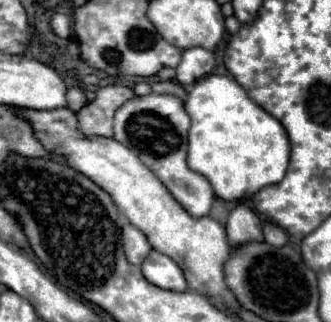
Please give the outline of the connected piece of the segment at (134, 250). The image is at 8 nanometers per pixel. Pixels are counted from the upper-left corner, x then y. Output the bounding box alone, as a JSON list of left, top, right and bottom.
[123,224,151,266]

